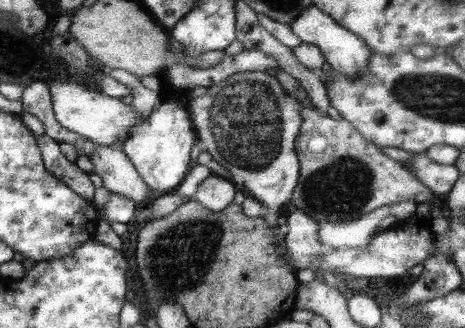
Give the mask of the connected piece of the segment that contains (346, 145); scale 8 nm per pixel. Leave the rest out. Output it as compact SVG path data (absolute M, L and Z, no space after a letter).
M301 108L300 133L296 137L299 155L299 183L289 201L315 221L338 224L354 220L376 207L409 200L416 206L432 203L434 194L421 185L402 163L385 156L346 119L336 121L314 110Z

